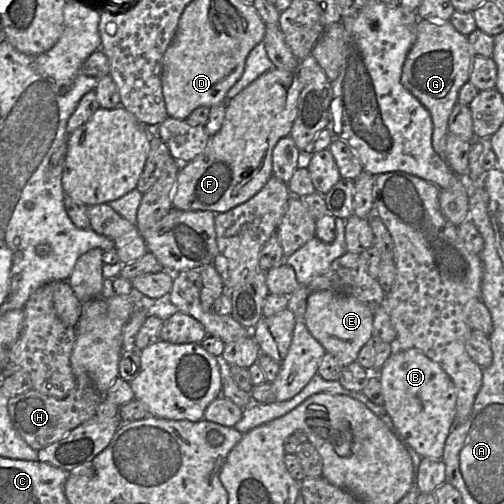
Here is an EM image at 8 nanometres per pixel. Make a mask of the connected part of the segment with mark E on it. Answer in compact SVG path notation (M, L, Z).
M323 290L307 298L304 322L325 351L345 367L356 361L363 346L372 344L373 318L374 311L357 298Z

